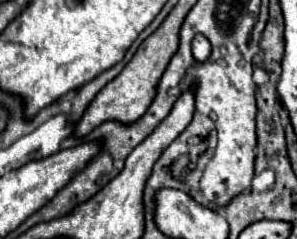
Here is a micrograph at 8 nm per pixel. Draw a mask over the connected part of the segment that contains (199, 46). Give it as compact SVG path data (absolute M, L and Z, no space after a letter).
M196 35L194 41L192 41L192 55L200 61L208 61L212 53L212 47L210 47L210 41L204 37L204 35Z

